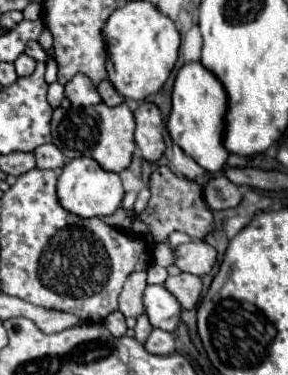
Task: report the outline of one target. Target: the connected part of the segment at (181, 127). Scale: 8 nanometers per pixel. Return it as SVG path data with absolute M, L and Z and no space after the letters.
M199 62L185 64L179 70L173 86L173 108L167 120L167 130L173 142L207 172L223 170L229 158L229 152L221 144L225 106L227 106L227 94L221 82L215 78L215 74L211 74Z

